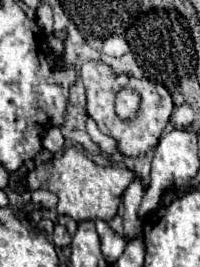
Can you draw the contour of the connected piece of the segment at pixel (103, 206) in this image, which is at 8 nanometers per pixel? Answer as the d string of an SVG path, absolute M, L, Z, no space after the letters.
M69 147L63 155L35 167L29 175L27 175L27 183L29 189L47 189L51 193L55 193L59 197L57 203L57 211L61 215L69 215L73 217L77 223L79 221L89 221L89 219L103 219L103 221L111 221L117 215L121 197L125 193L125 189L141 177L129 169L129 167L103 167L97 165L95 161L91 161L89 157L85 157L83 153L79 153L75 147Z

